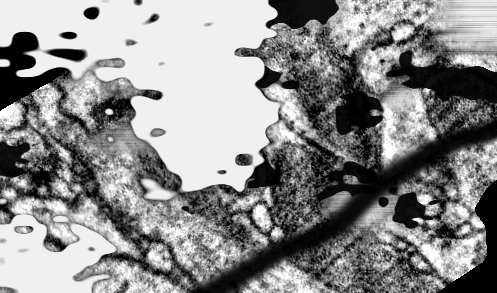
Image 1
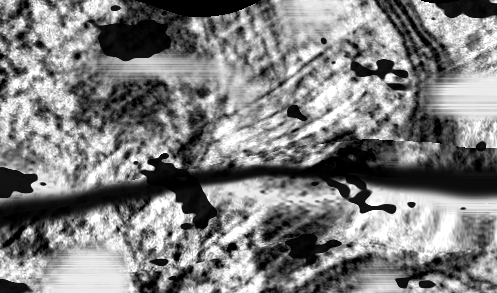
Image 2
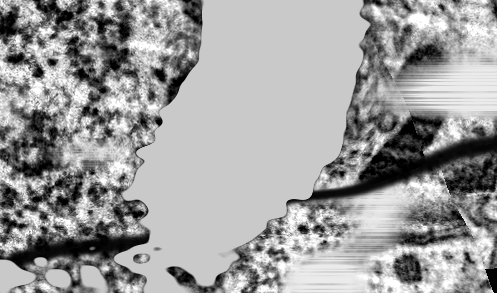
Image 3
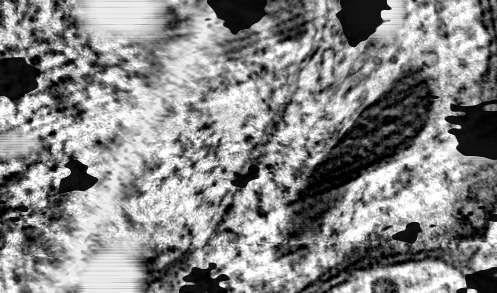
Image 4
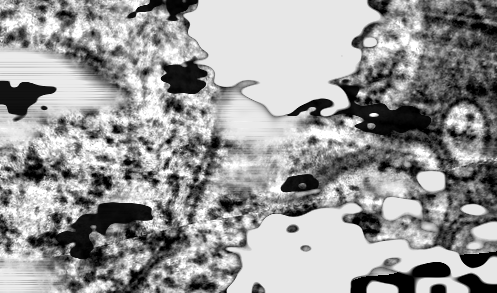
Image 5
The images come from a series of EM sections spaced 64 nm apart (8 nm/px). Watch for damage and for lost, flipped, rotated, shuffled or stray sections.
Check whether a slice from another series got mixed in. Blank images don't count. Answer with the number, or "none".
1

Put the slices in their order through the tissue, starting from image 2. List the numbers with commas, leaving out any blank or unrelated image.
2, 4, 3, 5

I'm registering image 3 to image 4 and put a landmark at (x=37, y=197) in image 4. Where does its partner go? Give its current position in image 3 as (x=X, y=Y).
(x=77, y=227)

